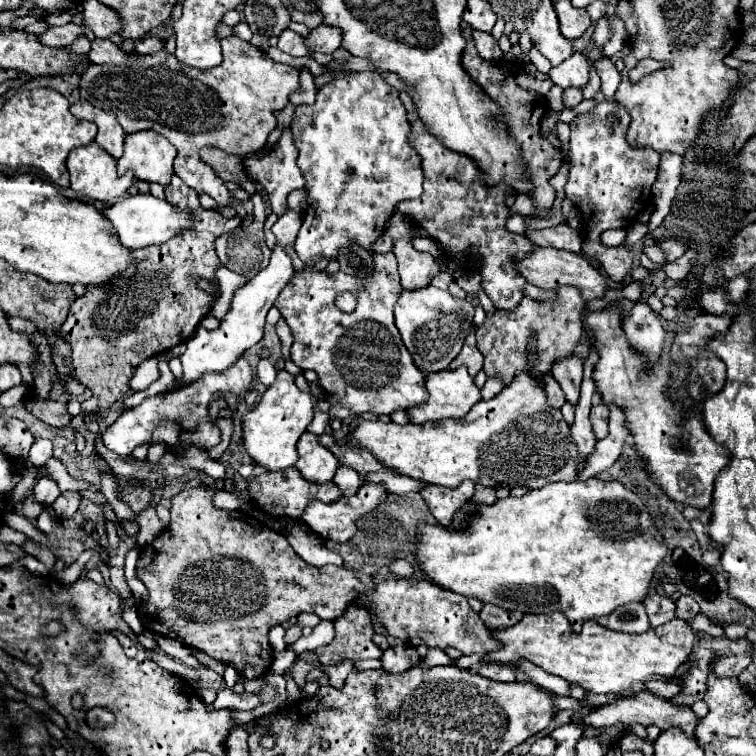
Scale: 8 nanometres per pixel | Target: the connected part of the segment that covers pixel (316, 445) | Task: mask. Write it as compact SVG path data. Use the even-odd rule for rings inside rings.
M305 432L299 440L299 460L295 464L305 480L311 482L329 482L335 476L339 466L337 456L321 446L319 438L311 432Z

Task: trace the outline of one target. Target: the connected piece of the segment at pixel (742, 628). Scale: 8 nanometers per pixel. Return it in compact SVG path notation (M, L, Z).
M721 624L723 627L726 637L731 640L737 640L745 637L749 628L743 624Z

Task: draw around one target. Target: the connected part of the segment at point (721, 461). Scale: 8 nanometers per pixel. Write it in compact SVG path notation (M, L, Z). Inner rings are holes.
M615 308L601 310L601 312L587 312L583 314L585 328L595 334L595 348L599 352L599 362L593 372L593 380L603 394L603 402L611 404L617 402L625 408L627 428L635 438L637 454L645 458L647 468L653 480L663 488L663 492L681 504L689 504L695 508L707 508L713 496L713 484L719 470L729 462L729 452L723 450L705 430L701 416L691 416L687 422L679 412L671 410L671 400L665 396L667 388L677 382L689 382L689 398L699 402L701 388L699 380L695 380L695 372L689 370L687 364L673 366L669 358L659 358L653 368L645 368L645 360L637 354L623 336L621 330L621 316ZM681 436L689 436L687 452L675 450ZM681 476L683 476L683 492L681 492Z

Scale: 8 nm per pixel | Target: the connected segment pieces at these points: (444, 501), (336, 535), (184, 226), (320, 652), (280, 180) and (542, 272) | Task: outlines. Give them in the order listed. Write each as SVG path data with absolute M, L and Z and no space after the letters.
M463 482L459 488L439 488L439 486L431 484L431 486L423 488L423 492L421 492L431 514L443 526L449 526L453 522L455 512L465 502L469 502L473 494L475 494L475 484L471 484L471 482Z
M363 484L355 496L343 496L337 502L311 502L307 510L303 512L301 520L321 538L333 540L333 542L347 542L355 536L357 532L357 520L359 516L365 516L379 504L387 500L387 488L383 484Z
M135 194L127 196L121 202L115 202L111 208L103 210L103 214L111 220L117 230L121 244L127 248L145 248L153 244L163 244L185 230L191 230L195 224L195 214L187 208L179 208L167 200L159 200L153 194Z
M351 604L333 624L335 640L315 650L315 656L323 666L337 666L343 660L357 662L365 658L381 658L383 652L373 642L375 630L367 608Z
M283 130L275 150L263 154L261 158L249 156L247 158L249 176L263 184L269 192L271 208L275 214L285 212L285 198L295 188L305 188L305 176L297 166L297 148L291 140L291 132Z
M537 248L535 252L531 252L531 256L525 256L521 262L517 262L517 268L519 268L521 276L525 276L529 280L529 284L539 286L539 288L557 288L561 284L575 284L583 292L585 302L603 298L609 290L607 276L599 268L593 268L583 256L567 252L567 250Z

